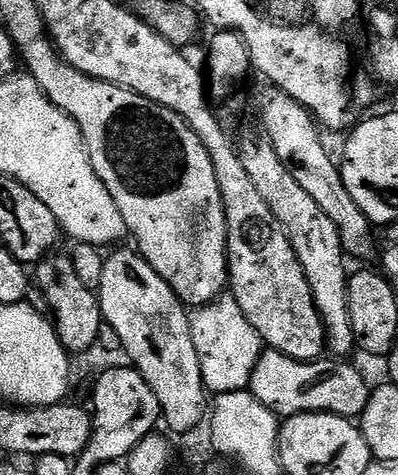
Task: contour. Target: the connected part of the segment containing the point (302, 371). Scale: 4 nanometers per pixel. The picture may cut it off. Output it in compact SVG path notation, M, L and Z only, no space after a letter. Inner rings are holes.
M264 349L253 368L250 392L276 416L339 414L342 418L358 419L369 404L372 387L347 360L327 361L298 362L276 350Z

